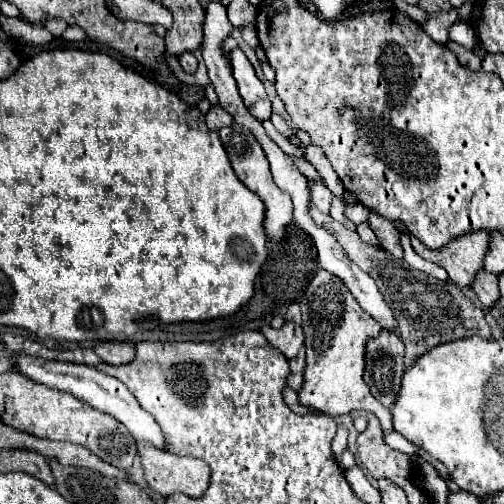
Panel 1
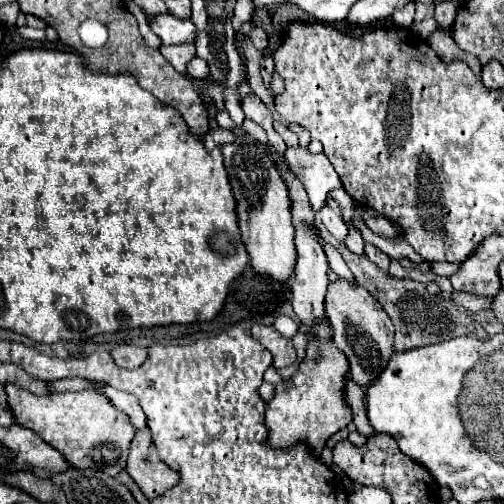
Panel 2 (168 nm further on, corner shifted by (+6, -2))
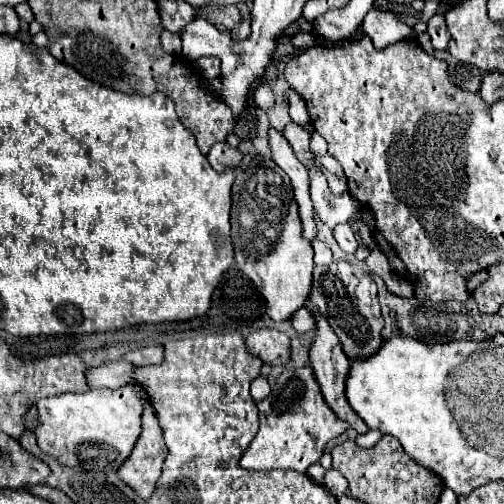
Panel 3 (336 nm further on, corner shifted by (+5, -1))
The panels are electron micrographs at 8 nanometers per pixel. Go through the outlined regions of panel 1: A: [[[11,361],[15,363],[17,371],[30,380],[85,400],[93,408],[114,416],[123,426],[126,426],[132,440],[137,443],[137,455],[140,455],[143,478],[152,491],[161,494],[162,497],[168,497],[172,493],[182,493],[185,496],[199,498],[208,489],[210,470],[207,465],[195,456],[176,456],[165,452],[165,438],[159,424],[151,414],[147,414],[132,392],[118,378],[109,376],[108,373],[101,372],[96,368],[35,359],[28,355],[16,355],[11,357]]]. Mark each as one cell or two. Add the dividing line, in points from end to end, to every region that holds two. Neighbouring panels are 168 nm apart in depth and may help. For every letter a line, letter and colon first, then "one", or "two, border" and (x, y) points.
A: two, border (136, 442), (145, 440), (156, 447), (163, 448)

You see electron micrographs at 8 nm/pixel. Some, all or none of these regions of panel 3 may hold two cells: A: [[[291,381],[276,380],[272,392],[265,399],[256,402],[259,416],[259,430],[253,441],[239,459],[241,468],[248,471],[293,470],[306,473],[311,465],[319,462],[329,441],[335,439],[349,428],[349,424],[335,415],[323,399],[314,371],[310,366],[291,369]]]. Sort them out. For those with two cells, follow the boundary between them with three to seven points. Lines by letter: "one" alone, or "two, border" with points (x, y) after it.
A: one

